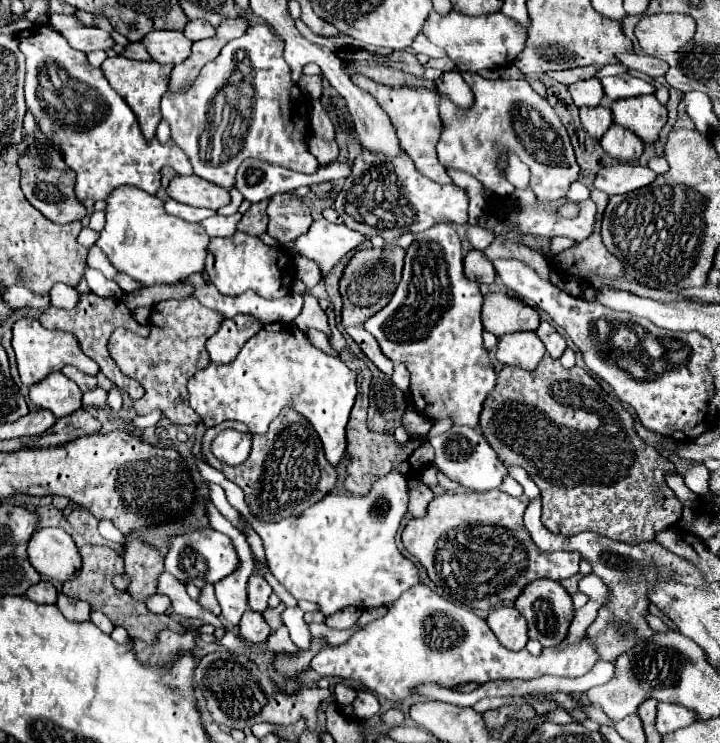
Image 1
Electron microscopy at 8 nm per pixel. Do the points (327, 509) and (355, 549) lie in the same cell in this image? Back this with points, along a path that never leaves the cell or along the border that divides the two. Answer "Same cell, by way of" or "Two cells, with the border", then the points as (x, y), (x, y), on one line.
Same cell, by way of (339, 521), (354, 549)

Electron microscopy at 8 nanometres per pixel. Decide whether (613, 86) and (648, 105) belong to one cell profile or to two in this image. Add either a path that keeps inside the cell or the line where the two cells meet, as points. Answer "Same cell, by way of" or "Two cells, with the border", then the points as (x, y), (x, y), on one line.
Two cells, with the border (608, 103), (619, 101), (620, 99), (629, 99), (630, 97), (634, 98), (654, 94)

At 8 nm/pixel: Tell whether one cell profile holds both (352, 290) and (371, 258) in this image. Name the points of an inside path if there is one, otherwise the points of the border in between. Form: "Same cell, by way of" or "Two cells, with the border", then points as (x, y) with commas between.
Same cell, by way of (357, 273)

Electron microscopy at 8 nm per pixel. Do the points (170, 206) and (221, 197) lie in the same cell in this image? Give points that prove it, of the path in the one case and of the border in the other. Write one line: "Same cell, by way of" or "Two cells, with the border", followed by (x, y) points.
Two cells, with the border (169, 198), (190, 207), (201, 207), (216, 211)

